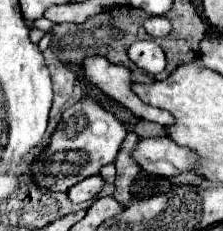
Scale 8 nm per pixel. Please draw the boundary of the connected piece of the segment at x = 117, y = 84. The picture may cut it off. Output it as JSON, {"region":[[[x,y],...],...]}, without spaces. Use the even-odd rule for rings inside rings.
{"region":[[[105,57],[85,59],[83,69],[85,69],[87,81],[91,81],[99,89],[103,89],[111,99],[125,105],[137,117],[147,119],[147,121],[155,121],[155,123],[161,123],[161,125],[173,125],[175,123],[175,117],[169,111],[151,107],[135,95],[131,69],[127,69],[123,65],[111,65]]]}

